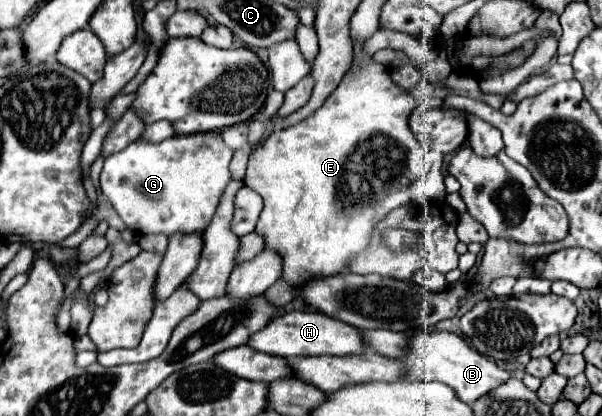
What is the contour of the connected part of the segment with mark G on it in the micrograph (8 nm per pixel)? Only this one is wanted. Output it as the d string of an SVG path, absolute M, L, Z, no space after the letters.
M215 132L171 136L161 142L139 138L105 160L101 190L127 228L137 234L203 232L215 214L223 188L231 180L231 158L233 150Z

